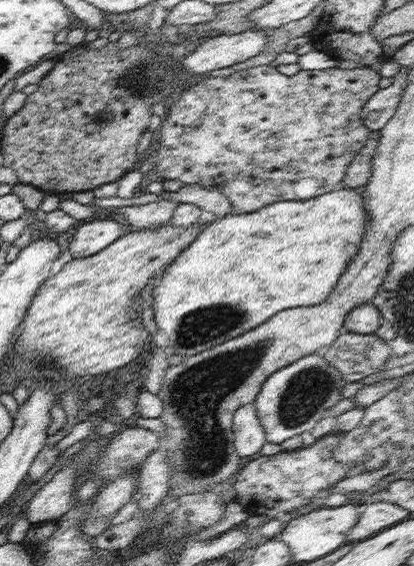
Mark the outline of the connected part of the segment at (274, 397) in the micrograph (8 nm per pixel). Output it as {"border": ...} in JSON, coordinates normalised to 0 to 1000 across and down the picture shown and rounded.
{"border":[[[783,618],[751,624],[664,655],[621,696],[614,717],[645,781],[681,784],[710,769],[751,761],[758,751],[826,703],[824,687],[836,678],[814,650],[783,633]]]}

